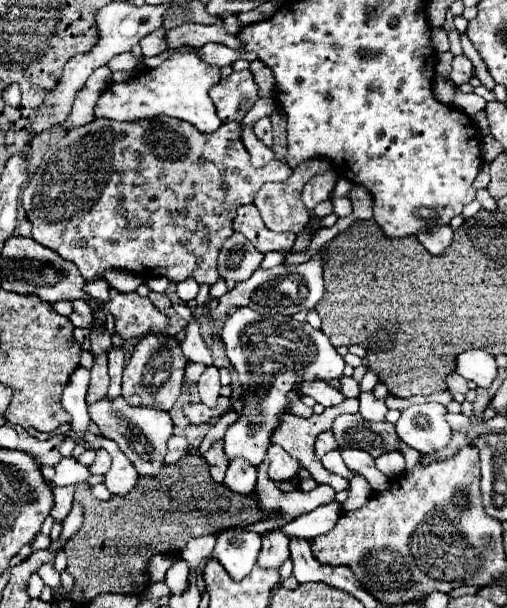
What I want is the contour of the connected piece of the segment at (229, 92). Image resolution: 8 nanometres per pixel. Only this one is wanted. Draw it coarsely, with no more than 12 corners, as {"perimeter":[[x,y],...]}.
{"perimeter":[[249,70],[209,90],[221,122],[241,122],[259,100]]}

